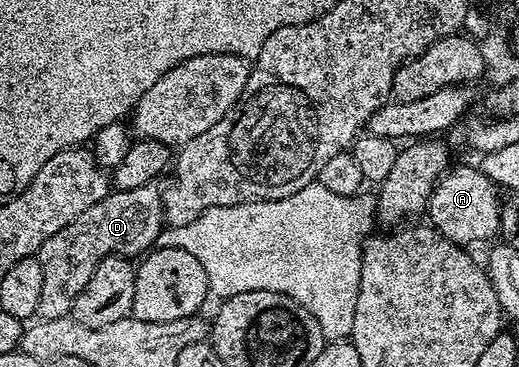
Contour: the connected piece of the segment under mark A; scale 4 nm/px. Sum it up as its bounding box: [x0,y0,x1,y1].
[427,166,502,245]

